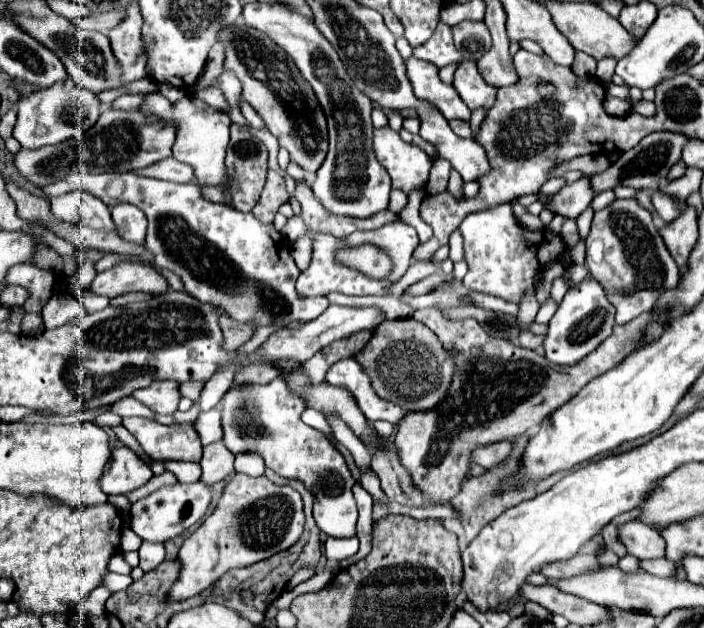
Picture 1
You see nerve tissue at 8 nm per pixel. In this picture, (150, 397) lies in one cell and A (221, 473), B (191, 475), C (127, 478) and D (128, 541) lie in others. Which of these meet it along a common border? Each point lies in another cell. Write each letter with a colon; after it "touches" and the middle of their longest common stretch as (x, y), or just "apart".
A: apart
B: apart
C: apart
D: apart

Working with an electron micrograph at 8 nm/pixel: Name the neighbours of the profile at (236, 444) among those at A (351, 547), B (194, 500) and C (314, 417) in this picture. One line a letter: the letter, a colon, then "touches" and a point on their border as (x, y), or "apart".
A: touches (341, 537)
B: apart
C: touches (310, 425)

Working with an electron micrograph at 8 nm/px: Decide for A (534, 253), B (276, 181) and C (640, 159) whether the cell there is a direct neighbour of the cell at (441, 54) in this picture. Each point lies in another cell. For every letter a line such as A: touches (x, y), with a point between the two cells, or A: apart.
A: apart
B: apart
C: apart

